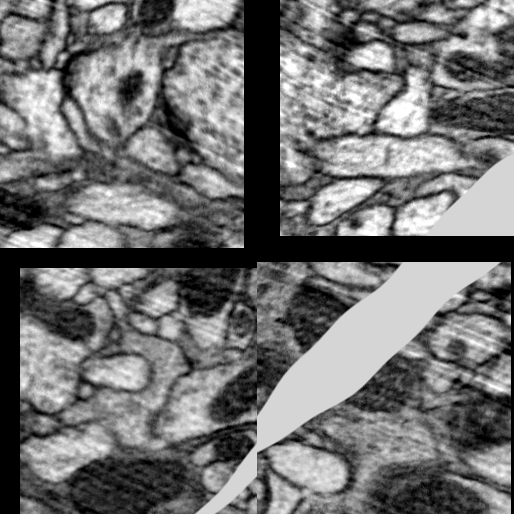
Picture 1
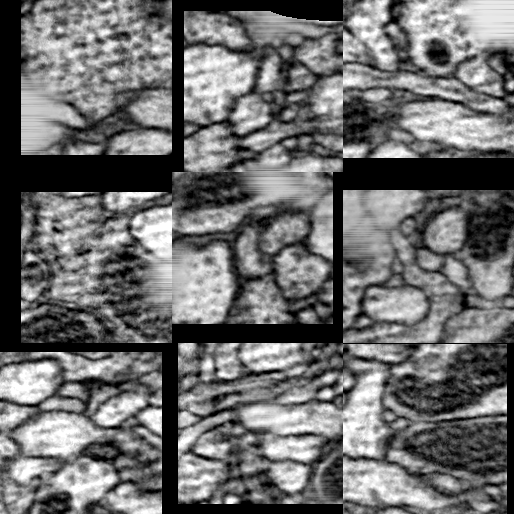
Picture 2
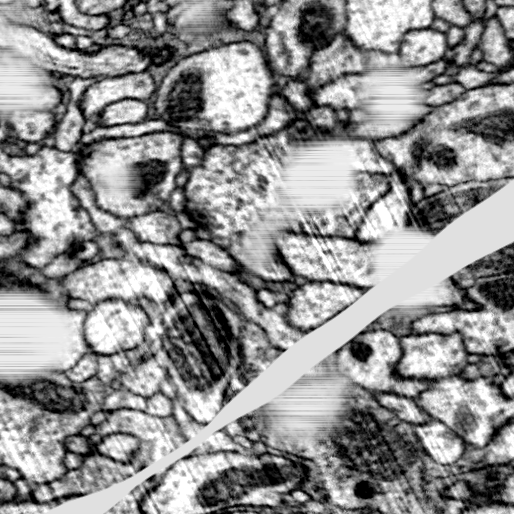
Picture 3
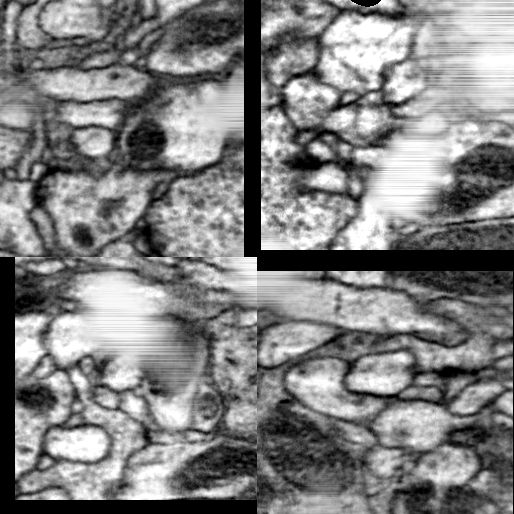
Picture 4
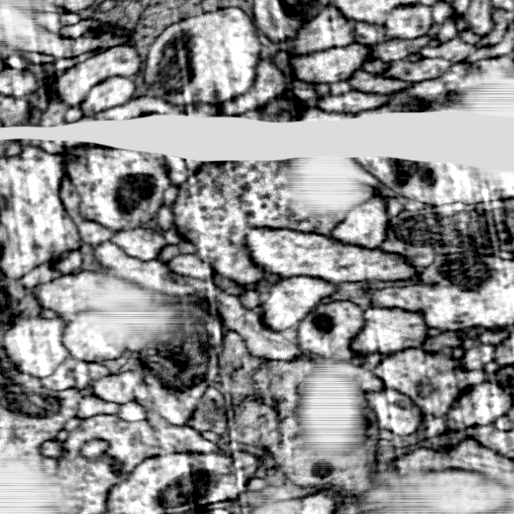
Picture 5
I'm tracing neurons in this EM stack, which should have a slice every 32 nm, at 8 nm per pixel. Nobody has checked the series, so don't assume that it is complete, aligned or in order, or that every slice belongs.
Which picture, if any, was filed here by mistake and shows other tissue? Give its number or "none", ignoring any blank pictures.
none

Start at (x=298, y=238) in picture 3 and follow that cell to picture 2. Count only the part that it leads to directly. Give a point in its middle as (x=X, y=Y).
(x=366, y=483)

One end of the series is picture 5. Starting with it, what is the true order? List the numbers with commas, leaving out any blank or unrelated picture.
5, 3, 1, 4, 2

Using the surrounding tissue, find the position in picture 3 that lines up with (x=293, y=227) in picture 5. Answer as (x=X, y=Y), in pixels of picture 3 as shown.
(x=315, y=230)

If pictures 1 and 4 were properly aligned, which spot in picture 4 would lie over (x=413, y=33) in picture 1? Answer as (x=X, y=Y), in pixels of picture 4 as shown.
(x=369, y=159)

